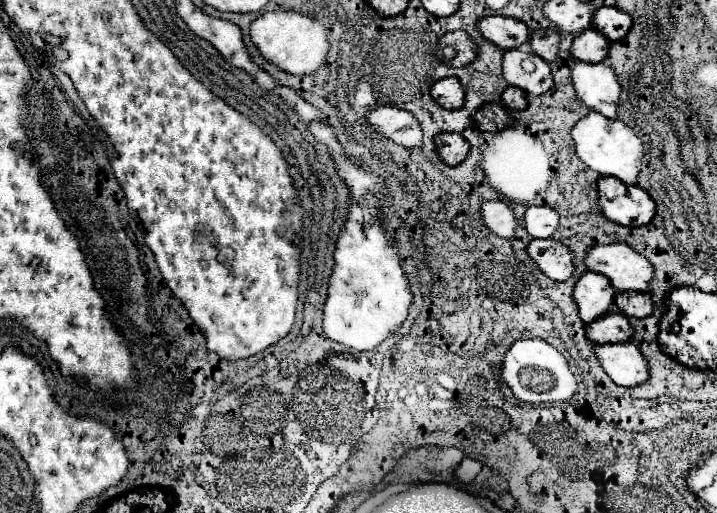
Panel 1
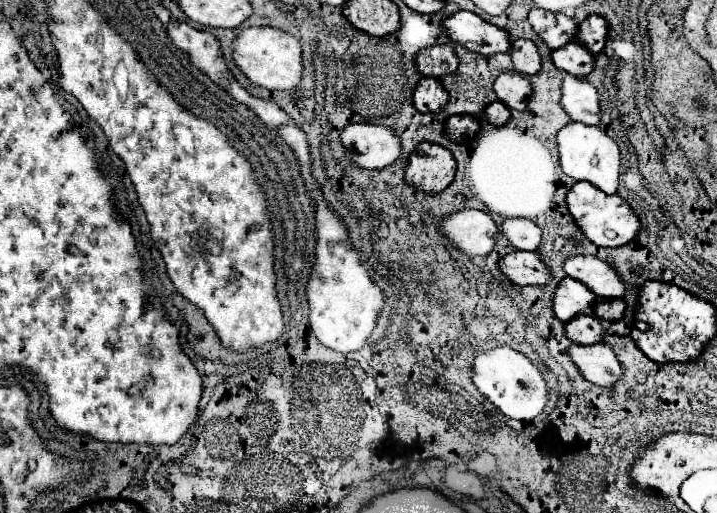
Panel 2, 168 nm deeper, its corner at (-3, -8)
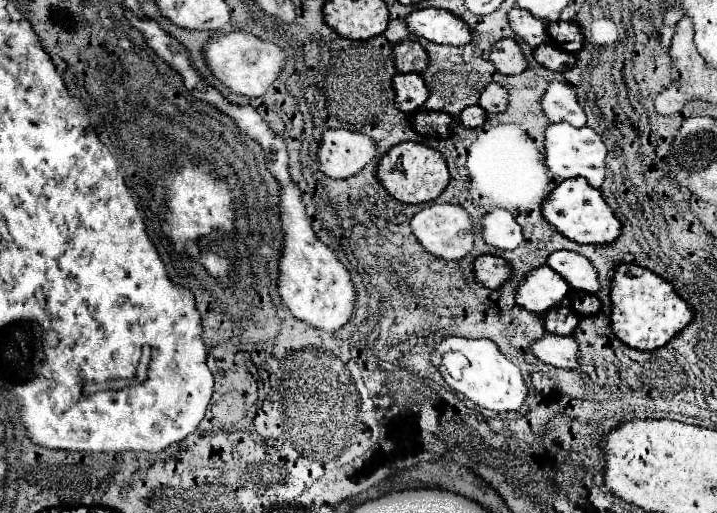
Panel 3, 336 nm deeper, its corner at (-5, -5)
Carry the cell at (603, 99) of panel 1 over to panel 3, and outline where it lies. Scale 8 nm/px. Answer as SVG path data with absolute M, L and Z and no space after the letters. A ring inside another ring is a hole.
M553 80L541 100L541 106L551 122L569 122L577 128L587 124L585 110L581 108L575 90L569 84Z

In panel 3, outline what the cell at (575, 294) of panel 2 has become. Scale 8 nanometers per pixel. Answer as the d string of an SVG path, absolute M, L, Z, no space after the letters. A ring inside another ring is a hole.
M541 266L521 282L517 290L517 304L535 314L549 312L549 308L555 308L567 298L569 290L569 284L565 284L553 268Z

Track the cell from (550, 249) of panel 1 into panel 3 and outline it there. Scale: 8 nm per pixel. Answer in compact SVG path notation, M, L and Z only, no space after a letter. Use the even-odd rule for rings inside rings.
M485 254L475 260L475 278L487 288L499 288L511 278L511 266L501 256Z

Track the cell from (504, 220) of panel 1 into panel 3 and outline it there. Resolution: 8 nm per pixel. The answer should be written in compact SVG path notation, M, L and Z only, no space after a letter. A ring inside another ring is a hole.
M431 204L431 206L423 208L419 214L413 216L411 228L427 252L431 252L439 258L445 258L445 260L461 260L467 254L471 254L471 250L475 246L473 220L465 208L455 206L455 204Z

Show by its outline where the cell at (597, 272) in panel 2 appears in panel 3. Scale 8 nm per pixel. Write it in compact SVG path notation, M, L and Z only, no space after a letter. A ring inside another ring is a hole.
M569 250L553 252L547 258L547 266L551 266L557 274L561 274L571 284L571 288L593 292L593 294L597 292L597 288L601 288L597 280L597 270L581 254L575 254Z

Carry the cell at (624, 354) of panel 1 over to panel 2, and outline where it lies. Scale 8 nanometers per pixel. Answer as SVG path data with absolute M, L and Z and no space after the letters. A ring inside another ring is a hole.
M571 343L567 347L567 355L571 363L581 371L581 375L601 387L611 387L619 375L623 375L619 361L615 359L615 353L609 347L603 347L601 343L595 345L575 345Z

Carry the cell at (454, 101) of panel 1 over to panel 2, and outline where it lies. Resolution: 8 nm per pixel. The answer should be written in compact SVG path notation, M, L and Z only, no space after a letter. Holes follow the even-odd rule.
M423 77L417 85L417 89L413 91L413 107L419 113L439 113L443 109L443 105L447 103L449 95L443 89L441 83L435 83L439 79L433 77Z

